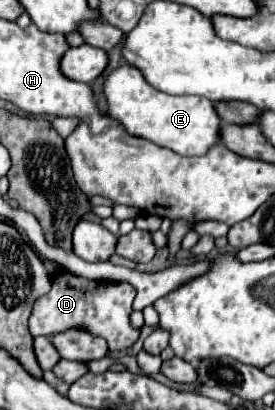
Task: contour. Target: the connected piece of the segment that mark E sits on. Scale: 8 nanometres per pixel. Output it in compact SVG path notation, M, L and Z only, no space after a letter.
M123 64L115 68L103 82L103 94L109 102L107 116L117 120L131 136L145 138L181 156L201 156L209 146L219 142L219 118L213 110L213 102L197 96L161 94L141 78L141 72L135 66Z

